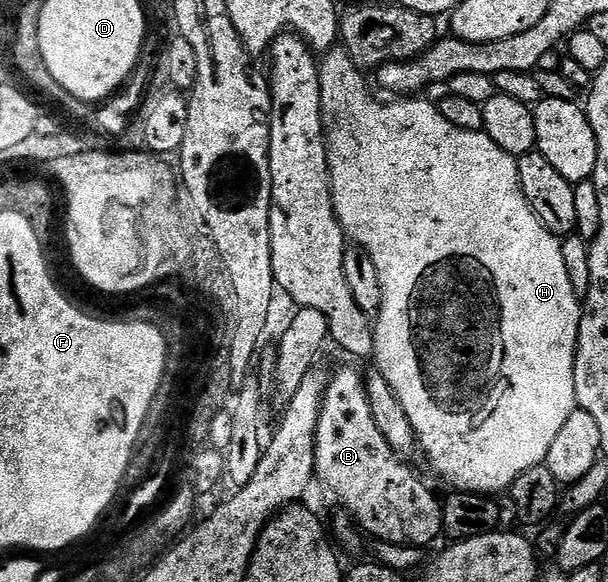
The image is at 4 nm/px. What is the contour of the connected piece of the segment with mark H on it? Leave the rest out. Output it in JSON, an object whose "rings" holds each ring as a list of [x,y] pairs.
{"rings":[[[334,46],[330,48],[328,52],[320,57],[319,67],[321,70],[319,74],[321,111],[331,117],[331,123],[327,128],[327,147],[329,150],[329,184],[333,188],[333,209],[346,237],[352,243],[359,244],[365,248],[367,254],[371,254],[371,258],[375,262],[375,270],[379,270],[379,278],[383,286],[383,302],[381,303],[380,312],[375,317],[375,327],[373,329],[373,356],[375,361],[377,360],[377,364],[375,364],[376,371],[381,372],[387,382],[391,382],[391,390],[395,390],[395,398],[399,398],[399,406],[403,406],[403,410],[407,414],[407,422],[411,422],[411,426],[415,430],[420,451],[423,456],[425,452],[430,466],[447,483],[454,484],[453,488],[460,490],[462,493],[504,493],[513,485],[515,478],[519,478],[519,474],[523,474],[523,470],[531,470],[531,466],[544,464],[547,458],[547,450],[551,450],[551,442],[555,442],[555,438],[559,435],[559,430],[563,430],[563,425],[567,423],[567,418],[571,418],[571,414],[578,411],[577,395],[575,394],[575,354],[577,353],[577,335],[581,325],[583,304],[571,286],[571,278],[567,274],[567,262],[563,262],[561,240],[554,236],[552,232],[549,232],[547,226],[543,226],[543,222],[539,222],[535,210],[531,210],[531,206],[527,202],[519,182],[517,157],[507,154],[507,150],[499,150],[499,146],[495,146],[495,142],[491,142],[491,138],[484,130],[472,132],[471,130],[459,130],[459,126],[451,126],[451,122],[447,122],[447,118],[443,118],[440,107],[434,101],[432,104],[429,100],[417,100],[421,98],[393,98],[390,99],[393,100],[390,104],[380,104],[379,101],[373,100],[372,90],[365,85],[365,80],[361,77],[364,76],[362,69],[357,67],[357,63],[349,57],[344,47]]]}

